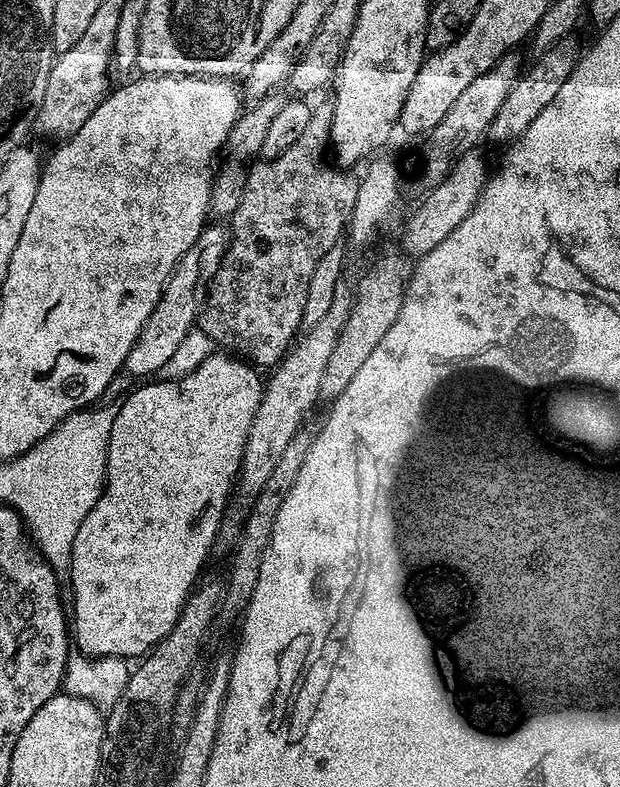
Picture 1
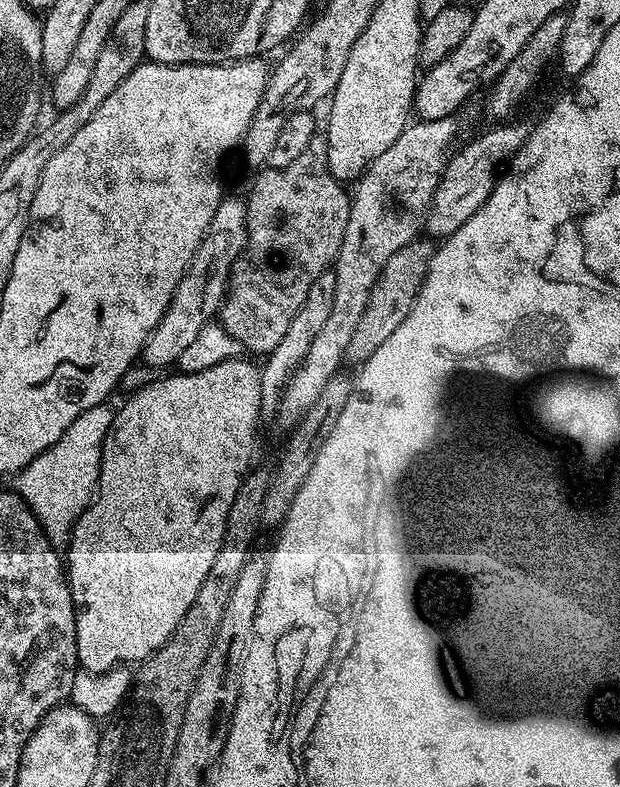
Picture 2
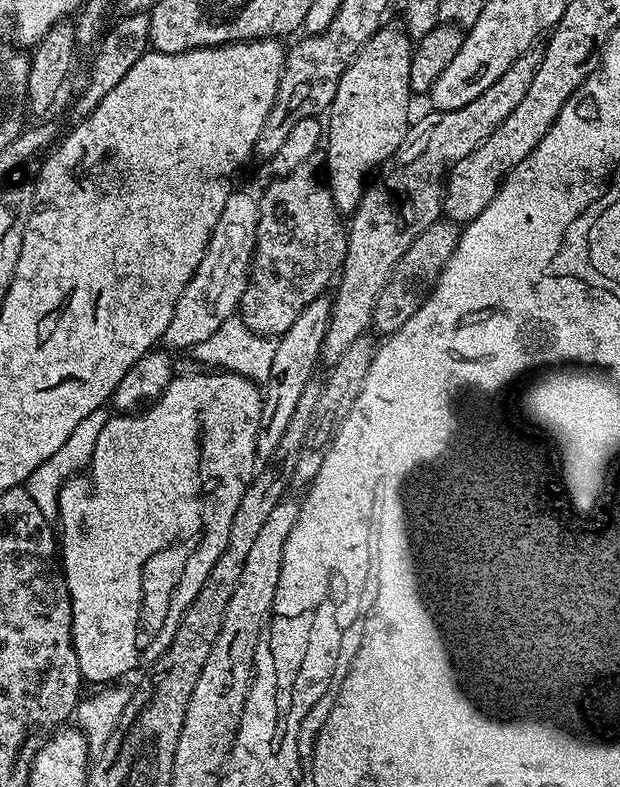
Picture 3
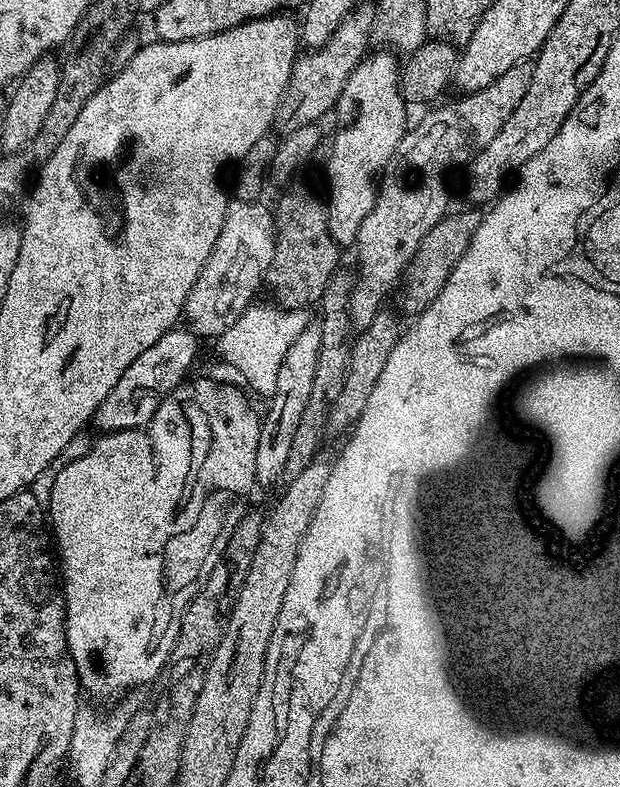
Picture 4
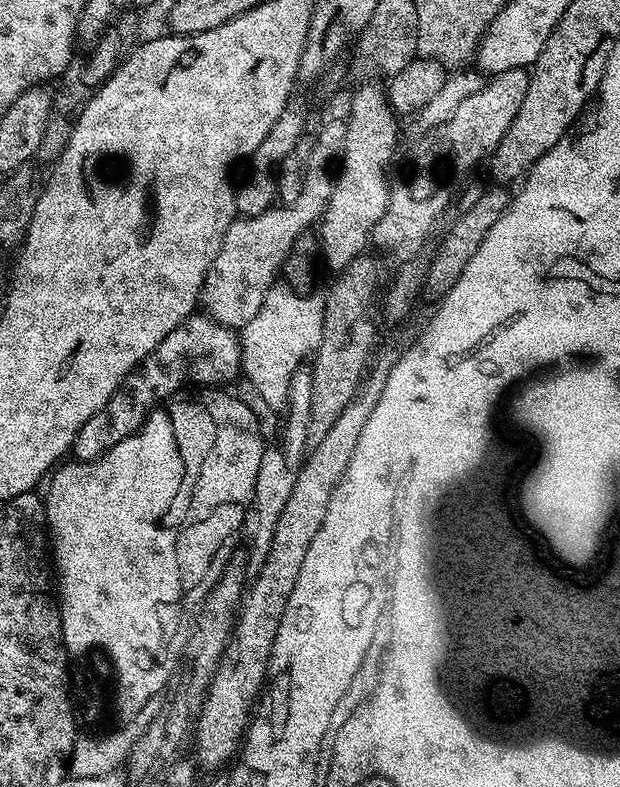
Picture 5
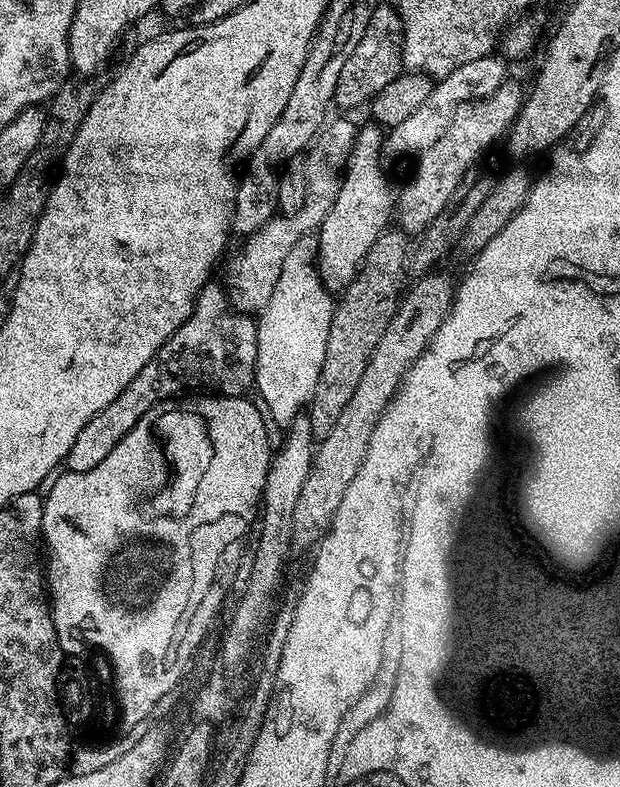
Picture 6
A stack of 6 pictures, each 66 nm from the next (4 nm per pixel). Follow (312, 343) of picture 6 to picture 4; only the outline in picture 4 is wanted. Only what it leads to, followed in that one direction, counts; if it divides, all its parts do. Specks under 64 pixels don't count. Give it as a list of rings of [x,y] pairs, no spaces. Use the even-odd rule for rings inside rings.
[[[249,306],[226,330],[218,337],[220,356],[257,392],[264,398],[271,398],[274,386],[278,382],[278,368],[282,366],[282,358],[286,358],[286,350],[290,350],[298,334],[306,330],[310,323],[309,313],[304,310],[293,310],[271,306],[272,308],[256,308]]]

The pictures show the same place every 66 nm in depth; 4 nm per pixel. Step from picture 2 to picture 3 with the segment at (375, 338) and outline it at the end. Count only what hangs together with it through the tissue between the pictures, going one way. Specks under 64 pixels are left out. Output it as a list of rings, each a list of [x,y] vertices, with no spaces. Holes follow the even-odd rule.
[[[441,218],[434,221],[425,232],[418,234],[414,242],[410,242],[410,250],[406,250],[406,254],[398,258],[398,266],[394,266],[382,294],[378,294],[378,302],[372,315],[372,328],[380,331],[381,337],[387,338],[402,326],[406,326],[406,322],[410,322],[412,315],[420,309],[446,262],[450,262],[450,254],[454,254],[458,246],[461,231],[461,225]]]

